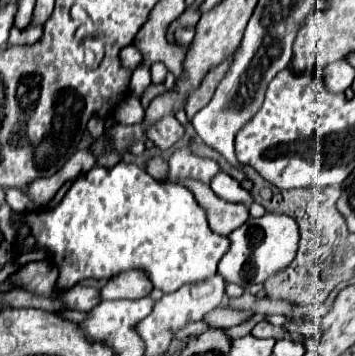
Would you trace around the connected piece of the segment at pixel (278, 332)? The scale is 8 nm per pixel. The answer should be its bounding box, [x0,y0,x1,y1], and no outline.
[251,320,284,340]

